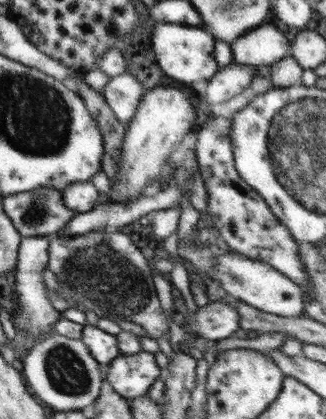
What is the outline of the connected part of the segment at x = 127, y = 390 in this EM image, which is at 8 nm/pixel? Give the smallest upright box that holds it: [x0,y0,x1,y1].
[107,349,165,399]

